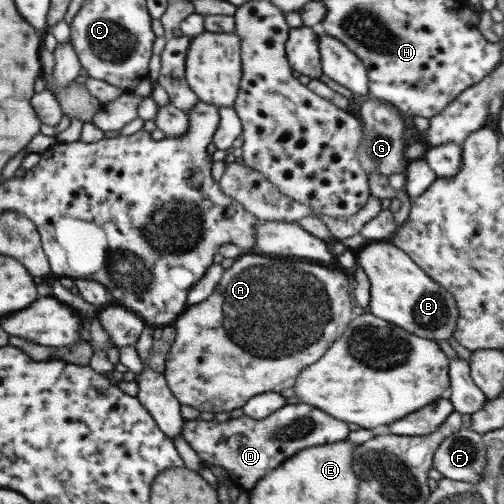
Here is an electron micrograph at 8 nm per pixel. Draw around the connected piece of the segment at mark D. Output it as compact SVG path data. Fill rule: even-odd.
M287 404L261 419L247 416L229 418L223 422L215 422L214 419L185 419L180 432L180 436L191 447L191 452L199 457L203 464L224 469L226 478L243 490L251 490L255 480L277 468L297 450L303 450L307 446L336 443L347 438L347 434L347 424L307 404Z

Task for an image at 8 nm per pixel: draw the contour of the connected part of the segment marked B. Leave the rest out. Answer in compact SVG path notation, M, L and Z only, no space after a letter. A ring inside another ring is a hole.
M388 240L368 242L358 248L357 264L369 278L369 312L415 336L435 341L447 341L454 331L459 312L453 297Z

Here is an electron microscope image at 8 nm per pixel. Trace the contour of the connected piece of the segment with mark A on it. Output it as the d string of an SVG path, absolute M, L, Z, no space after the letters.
M246 252L235 258L231 266L223 270L211 294L205 300L187 306L172 324L175 336L165 355L162 375L170 394L181 405L191 406L199 413L241 409L246 400L256 394L278 393L283 388L291 388L301 368L317 362L325 348L343 334L353 317L347 292L349 284L343 274L329 270L323 264L296 258L265 258L249 254L252 253Z

